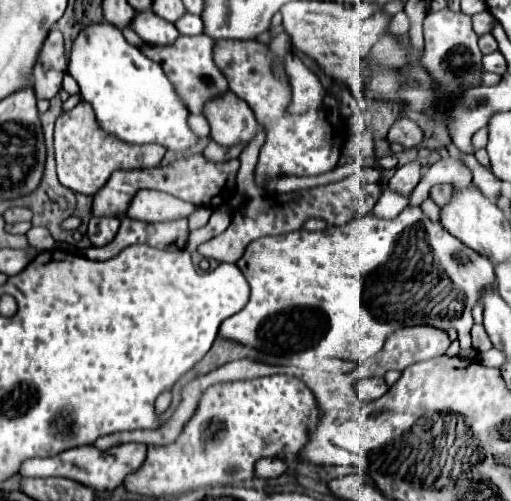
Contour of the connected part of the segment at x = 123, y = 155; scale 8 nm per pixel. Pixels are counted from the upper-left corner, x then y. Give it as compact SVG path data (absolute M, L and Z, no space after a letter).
M79 101L71 111L61 113L55 123L57 177L61 185L69 187L75 193L95 195L107 183L113 171L159 167L163 155L165 149L157 147L155 143L145 147L133 147L129 143L121 143L119 139L113 139L113 135L105 135L97 127L97 119L93 119L93 109L85 101Z

